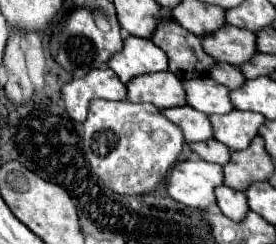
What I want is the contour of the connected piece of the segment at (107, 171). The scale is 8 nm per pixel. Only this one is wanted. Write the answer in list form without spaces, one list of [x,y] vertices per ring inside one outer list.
[[[95,99],[85,119],[83,151],[91,169],[115,193],[151,193],[177,163],[183,133],[151,103]]]

